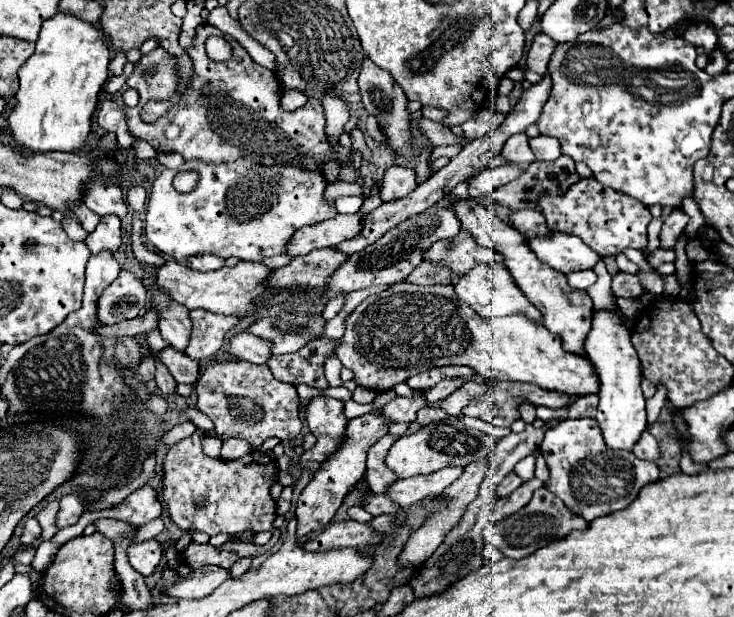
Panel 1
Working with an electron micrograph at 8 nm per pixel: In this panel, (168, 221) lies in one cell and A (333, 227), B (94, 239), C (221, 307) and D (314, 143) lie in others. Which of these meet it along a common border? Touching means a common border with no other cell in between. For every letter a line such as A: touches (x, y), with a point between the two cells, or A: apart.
A: touches (306, 225)
B: apart
C: touches (250, 260)
D: touches (256, 164)

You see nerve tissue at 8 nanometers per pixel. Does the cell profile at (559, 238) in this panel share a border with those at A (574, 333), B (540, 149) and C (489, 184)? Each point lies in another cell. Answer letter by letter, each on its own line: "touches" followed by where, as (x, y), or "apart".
A: touches (542, 261)
B: apart
C: apart

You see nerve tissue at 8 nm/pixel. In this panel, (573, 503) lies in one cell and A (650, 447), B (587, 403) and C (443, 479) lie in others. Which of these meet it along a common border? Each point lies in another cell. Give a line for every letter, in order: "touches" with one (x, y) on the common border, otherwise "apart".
A: touches (641, 458)
B: touches (581, 417)
C: apart

